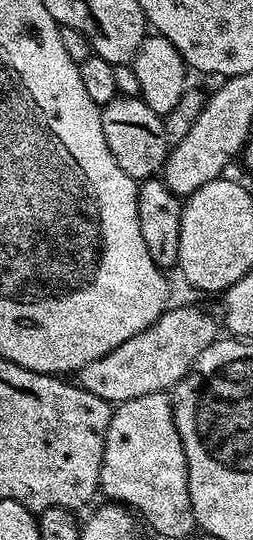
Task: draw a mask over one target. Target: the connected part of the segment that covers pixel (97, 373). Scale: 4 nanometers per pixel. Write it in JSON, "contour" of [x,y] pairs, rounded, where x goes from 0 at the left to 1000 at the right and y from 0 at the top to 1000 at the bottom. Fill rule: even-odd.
{"contour":[[[664,567],[605,604],[510,624],[510,631],[478,631],[462,646],[324,680],[304,691],[304,715],[443,750],[573,735],[573,728],[672,726],[755,689],[779,661],[850,635],[870,613],[854,585],[846,591],[787,569]]]}

